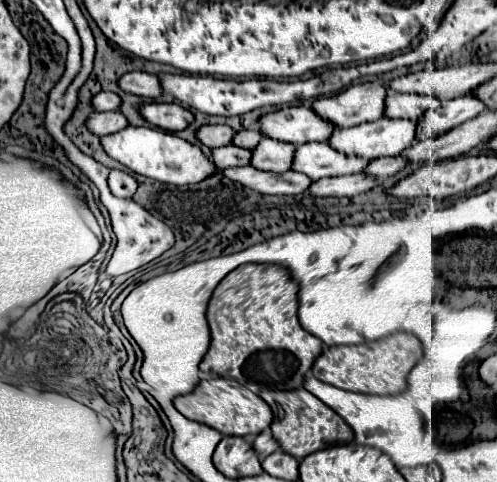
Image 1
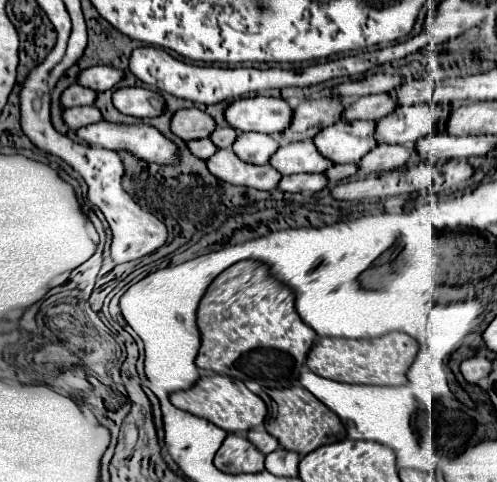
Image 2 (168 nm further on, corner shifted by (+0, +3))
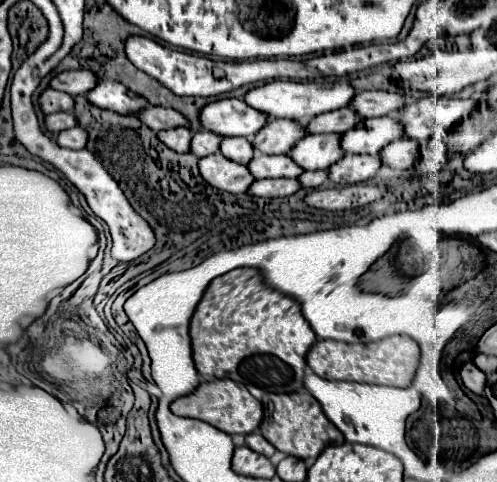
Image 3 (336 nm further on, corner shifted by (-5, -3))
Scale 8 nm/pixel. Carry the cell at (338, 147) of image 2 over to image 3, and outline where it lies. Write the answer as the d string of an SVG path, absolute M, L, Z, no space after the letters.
M306 135L292 151L288 151L288 157L304 171L328 169L342 155L340 135Z

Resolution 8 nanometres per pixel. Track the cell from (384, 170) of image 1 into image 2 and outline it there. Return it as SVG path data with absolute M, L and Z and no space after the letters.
M347 163L347 165L335 165L333 169L329 169L325 175L331 179L331 181L343 181L347 177L353 177L359 173L359 165L355 163Z

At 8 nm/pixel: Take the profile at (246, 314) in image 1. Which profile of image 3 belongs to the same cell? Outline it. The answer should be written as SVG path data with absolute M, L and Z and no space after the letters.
M232 269L212 279L190 319L198 373L254 385L268 393L294 393L302 387L306 353L314 341L316 333L302 317L298 301L264 285L258 269Z

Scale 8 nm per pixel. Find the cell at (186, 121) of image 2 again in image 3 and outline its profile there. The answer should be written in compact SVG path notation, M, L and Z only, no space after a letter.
M148 105L148 107L144 107L144 111L138 111L136 117L144 125L148 125L152 131L160 131L160 129L166 129L166 127L178 127L178 125L188 127L188 121L178 111L168 109L168 107Z

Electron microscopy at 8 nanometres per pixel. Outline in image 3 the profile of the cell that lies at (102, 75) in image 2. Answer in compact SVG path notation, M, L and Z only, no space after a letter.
M88 69L80 71L62 71L50 79L50 87L64 91L68 95L84 95L96 85L96 75Z

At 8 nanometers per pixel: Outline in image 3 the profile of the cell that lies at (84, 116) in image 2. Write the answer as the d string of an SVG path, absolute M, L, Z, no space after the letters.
M52 113L52 115L44 117L44 127L50 133L58 133L58 131L76 127L76 119L74 119L72 113Z

